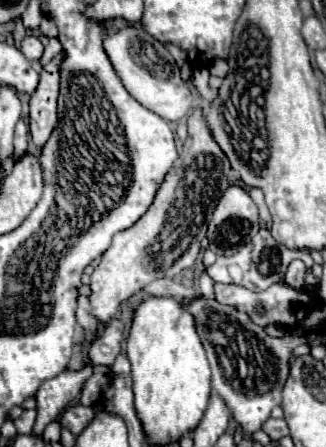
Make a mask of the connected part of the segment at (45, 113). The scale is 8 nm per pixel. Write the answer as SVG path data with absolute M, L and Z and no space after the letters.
M62 54L50 60L46 66L42 66L38 88L30 98L30 132L38 148L42 148L48 142L58 122L56 98L58 98L58 80L60 80L60 72L58 72L60 60L62 60Z

